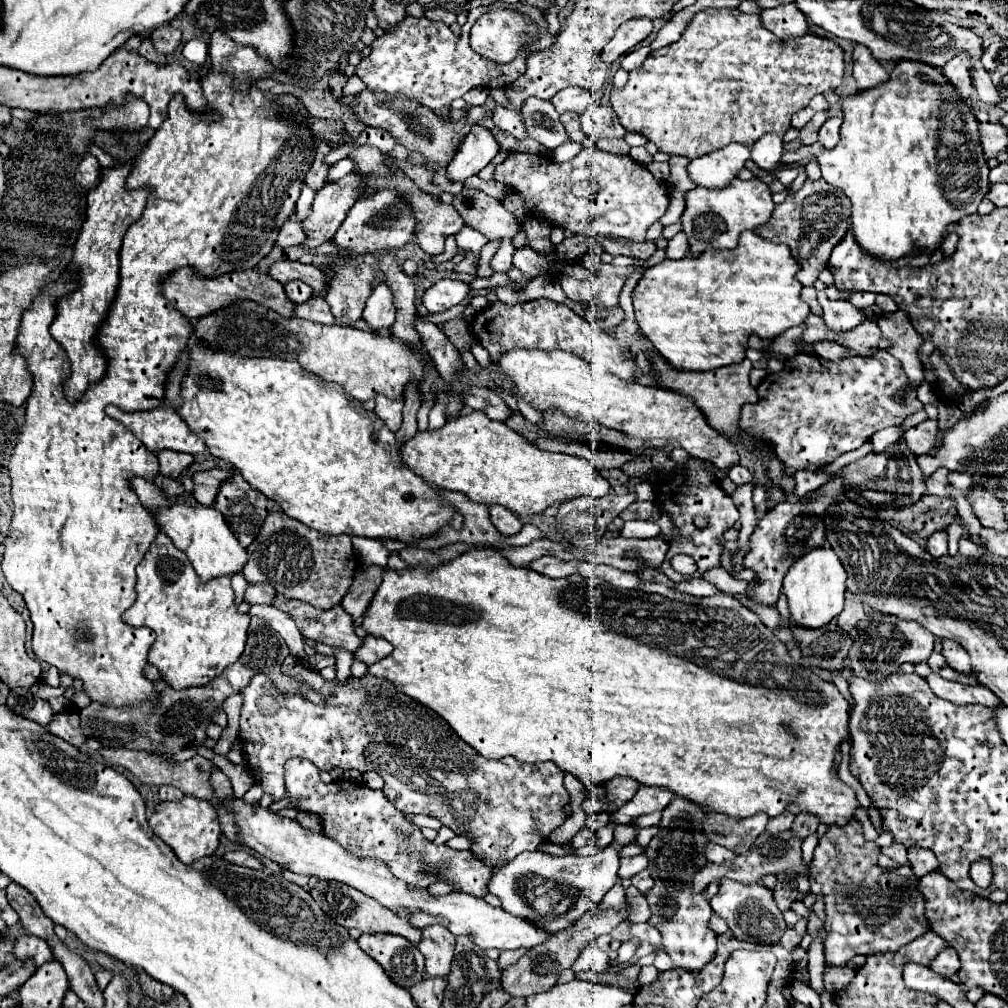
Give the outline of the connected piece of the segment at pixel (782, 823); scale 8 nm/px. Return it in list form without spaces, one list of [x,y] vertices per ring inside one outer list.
[[[787,808],[781,816],[775,816],[769,820],[769,826],[767,826],[767,834],[773,834],[773,836],[779,836],[783,830],[789,830],[791,824],[795,820],[795,814]]]

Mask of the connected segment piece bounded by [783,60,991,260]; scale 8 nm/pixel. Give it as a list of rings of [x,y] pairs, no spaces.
[[[897,60],[887,82],[883,82],[875,88],[861,90],[861,92],[855,92],[851,96],[841,98],[841,106],[843,106],[843,126],[841,126],[839,144],[833,150],[825,150],[818,142],[809,146],[801,146],[797,152],[785,152],[783,154],[783,164],[809,162],[813,158],[819,162],[823,178],[829,184],[839,186],[847,194],[847,198],[851,200],[851,230],[857,236],[857,242],[865,252],[869,252],[873,256],[879,256],[879,258],[885,258],[885,260],[897,260],[897,258],[909,254],[917,248],[929,248],[929,250],[939,248],[947,224],[957,222],[957,220],[977,212],[979,202],[985,198],[985,194],[991,186],[989,184],[989,166],[987,166],[987,158],[985,158],[985,152],[983,152],[983,146],[981,146],[981,136],[979,136],[979,120],[975,116],[973,104],[965,102],[957,94],[957,88],[947,80],[947,76],[943,74],[941,68],[925,64],[925,62],[915,62],[915,60]]]

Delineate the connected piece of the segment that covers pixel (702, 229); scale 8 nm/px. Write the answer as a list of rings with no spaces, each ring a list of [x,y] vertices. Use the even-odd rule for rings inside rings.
[[[759,178],[753,180],[737,180],[731,182],[725,190],[705,190],[693,188],[687,192],[687,208],[681,216],[683,232],[689,238],[691,256],[701,254],[701,250],[711,248],[735,248],[739,242],[741,232],[755,230],[757,226],[765,224],[773,214],[775,202],[771,200],[771,190]]]

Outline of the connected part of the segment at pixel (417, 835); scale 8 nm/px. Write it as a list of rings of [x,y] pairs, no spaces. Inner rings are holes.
[[[291,758],[285,764],[285,784],[287,784],[287,798],[277,800],[269,806],[271,812],[279,812],[283,808],[297,808],[303,812],[317,814],[323,820],[323,832],[339,842],[347,852],[357,854],[359,858],[379,858],[383,860],[395,878],[407,882],[411,888],[423,890],[435,880],[439,880],[439,874],[425,874],[423,870],[417,870],[421,866],[421,858],[433,864],[441,864],[447,868],[447,874],[443,878],[455,888],[455,892],[465,892],[477,898],[483,898],[487,894],[489,878],[493,870],[485,866],[479,858],[475,858],[469,850],[451,850],[447,846],[435,846],[429,842],[419,826],[411,824],[403,818],[403,812],[399,812],[383,794],[383,790],[371,790],[363,782],[353,780],[335,780],[331,784],[323,784],[319,778],[319,768],[301,758]]]

